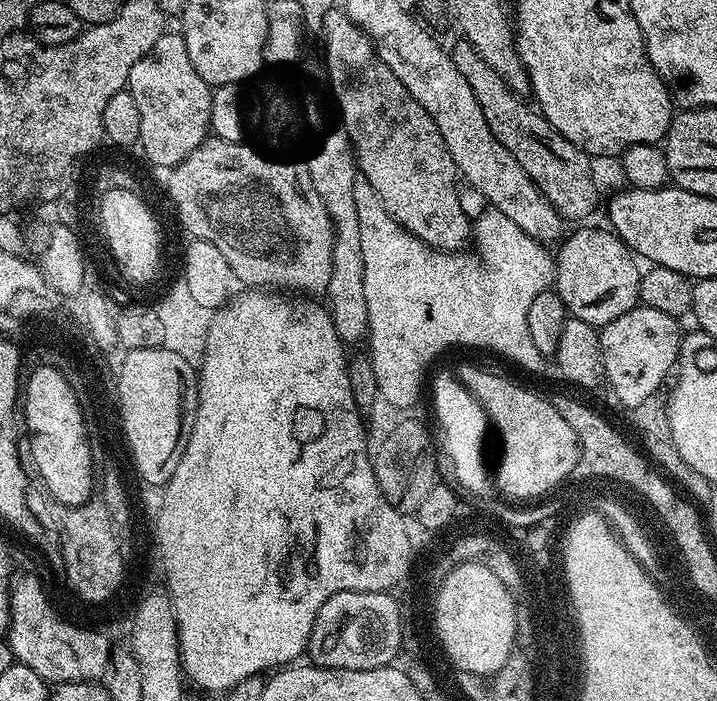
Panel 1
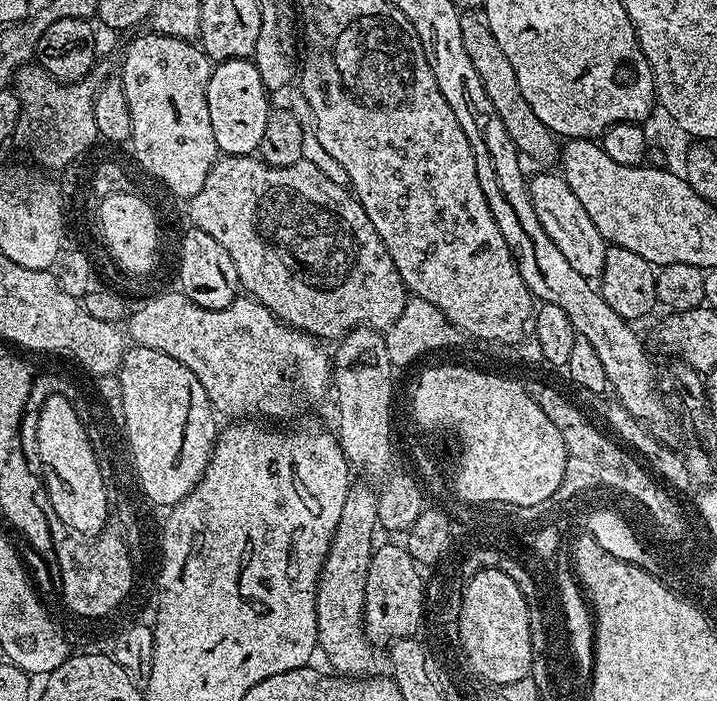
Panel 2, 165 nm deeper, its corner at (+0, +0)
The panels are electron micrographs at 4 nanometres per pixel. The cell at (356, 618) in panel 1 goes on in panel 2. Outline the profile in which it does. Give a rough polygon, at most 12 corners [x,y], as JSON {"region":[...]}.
{"region":[[401,543],[373,551],[364,633],[374,646],[418,631],[424,580]]}

